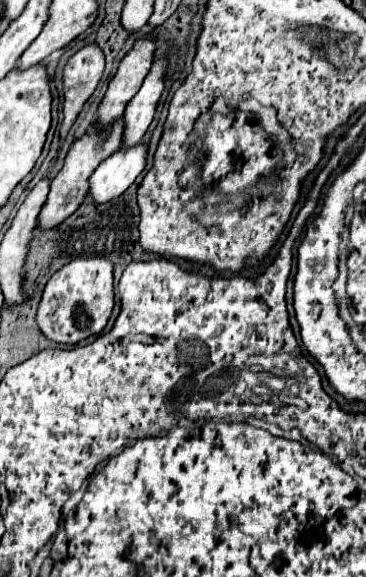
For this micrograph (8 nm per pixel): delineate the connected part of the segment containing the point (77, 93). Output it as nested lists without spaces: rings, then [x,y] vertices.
[[[89,44],[81,48],[65,66],[63,74],[63,86],[65,86],[65,104],[63,104],[63,128],[61,138],[67,136],[67,130],[75,122],[79,110],[87,102],[87,98],[97,88],[105,68],[103,52],[97,48],[97,44]]]

